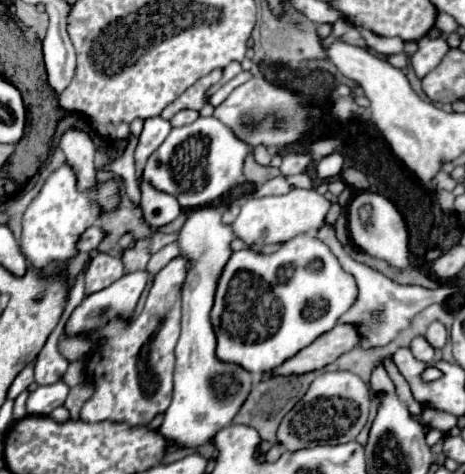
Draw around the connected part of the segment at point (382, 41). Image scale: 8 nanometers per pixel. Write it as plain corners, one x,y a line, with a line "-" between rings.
361,29
361,35
369,43
369,47
373,47
381,55
392,55
402,52
403,41
399,37
375,37
367,29

